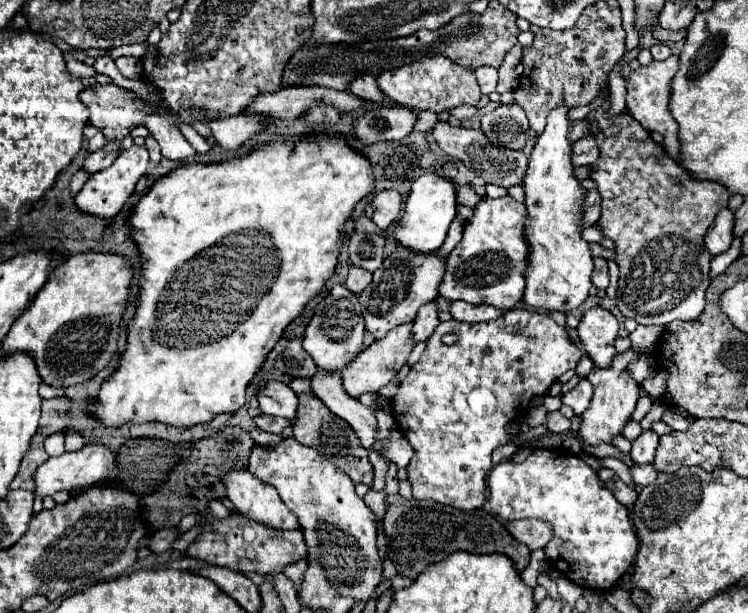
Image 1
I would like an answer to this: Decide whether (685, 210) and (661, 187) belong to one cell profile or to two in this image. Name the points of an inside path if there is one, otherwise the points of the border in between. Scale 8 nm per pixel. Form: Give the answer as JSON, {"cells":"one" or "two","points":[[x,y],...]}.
{"cells":"one","points":[[674,200]]}

